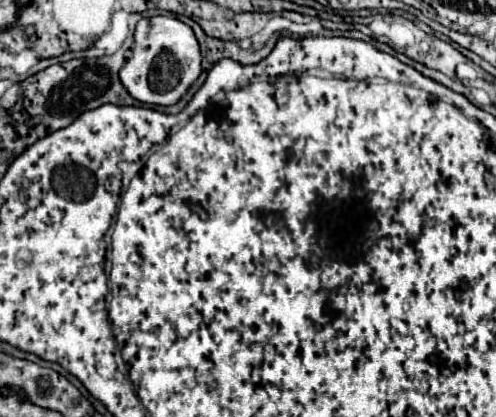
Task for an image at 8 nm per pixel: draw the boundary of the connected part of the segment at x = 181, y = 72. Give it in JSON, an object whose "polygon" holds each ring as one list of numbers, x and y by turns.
{"polygon":[[152,16,142,18,136,26,136,44,132,58,120,70,120,80,132,98,144,104,170,106,176,104,190,84,200,76,200,46,192,28,178,18]]}

